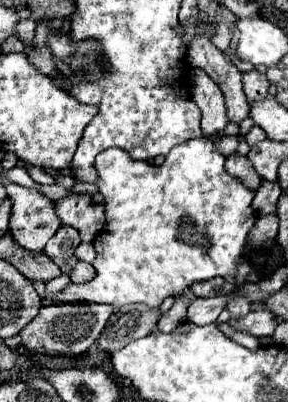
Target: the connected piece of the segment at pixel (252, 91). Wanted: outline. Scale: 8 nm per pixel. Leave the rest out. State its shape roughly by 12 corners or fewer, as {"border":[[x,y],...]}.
{"border":[[263,72],[243,74],[243,92],[247,100],[267,96],[269,80]]}

